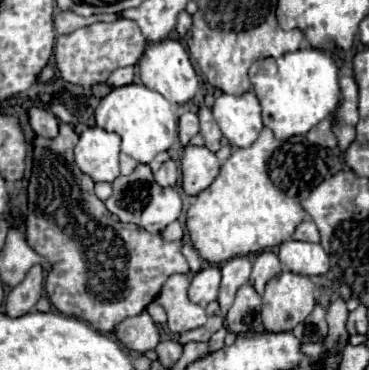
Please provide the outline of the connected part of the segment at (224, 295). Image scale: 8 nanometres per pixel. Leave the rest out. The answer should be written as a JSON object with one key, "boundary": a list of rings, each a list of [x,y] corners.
{"boundary":[[[234,257],[222,265],[222,283],[220,283],[220,295],[218,295],[222,317],[226,317],[236,291],[244,283],[248,283],[250,271],[252,271],[252,263],[248,257]]]}

